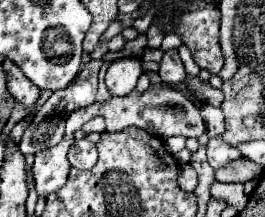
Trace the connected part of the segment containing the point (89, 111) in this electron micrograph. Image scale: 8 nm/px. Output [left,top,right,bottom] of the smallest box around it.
[66,84,204,138]

